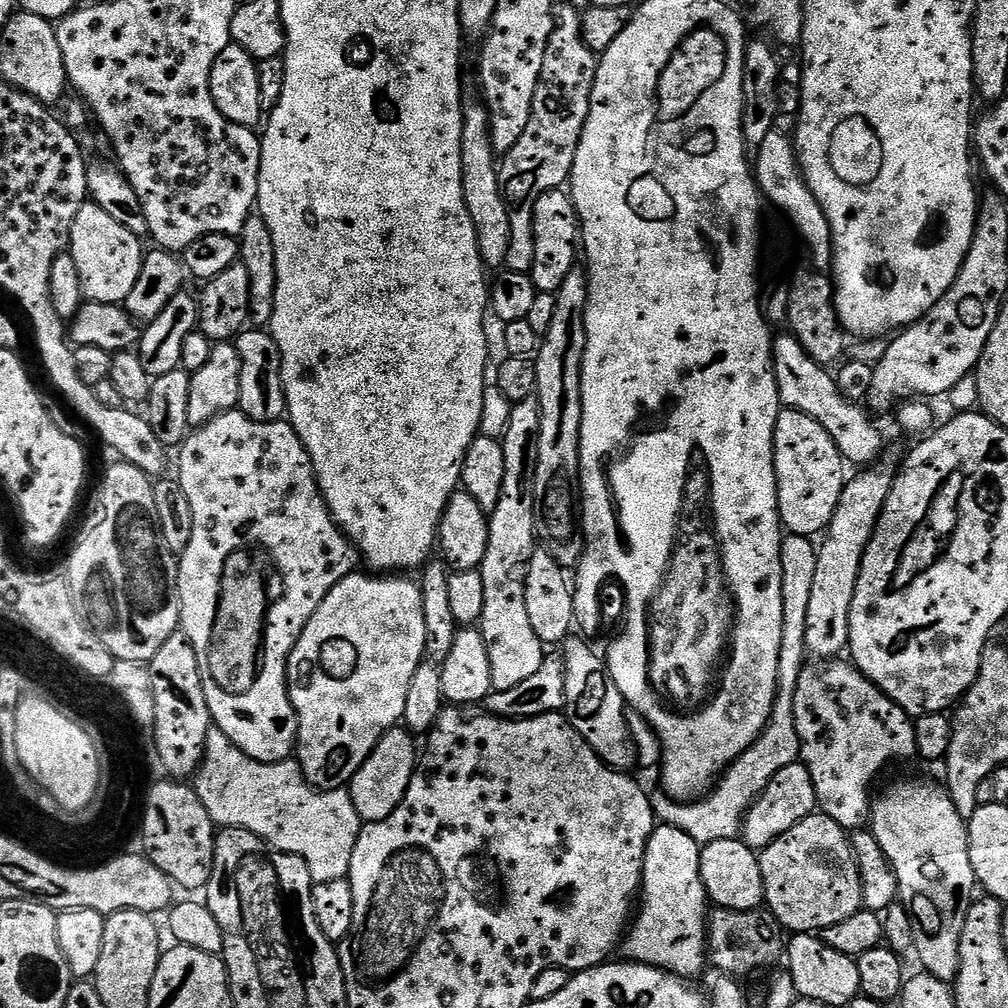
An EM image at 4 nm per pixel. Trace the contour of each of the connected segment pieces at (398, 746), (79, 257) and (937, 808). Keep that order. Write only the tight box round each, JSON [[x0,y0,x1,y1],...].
[[350,726,418,822],[70,202,145,305],[870,780,977,982]]

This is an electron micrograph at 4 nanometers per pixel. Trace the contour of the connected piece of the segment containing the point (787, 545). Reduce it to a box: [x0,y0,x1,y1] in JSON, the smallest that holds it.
[652,535,818,845]

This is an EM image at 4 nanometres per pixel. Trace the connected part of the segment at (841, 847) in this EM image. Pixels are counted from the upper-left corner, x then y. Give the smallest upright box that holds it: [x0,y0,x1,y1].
[759,816,864,934]

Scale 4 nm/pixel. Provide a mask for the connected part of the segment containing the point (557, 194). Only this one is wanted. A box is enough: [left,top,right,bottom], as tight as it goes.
[530,188,582,292]

